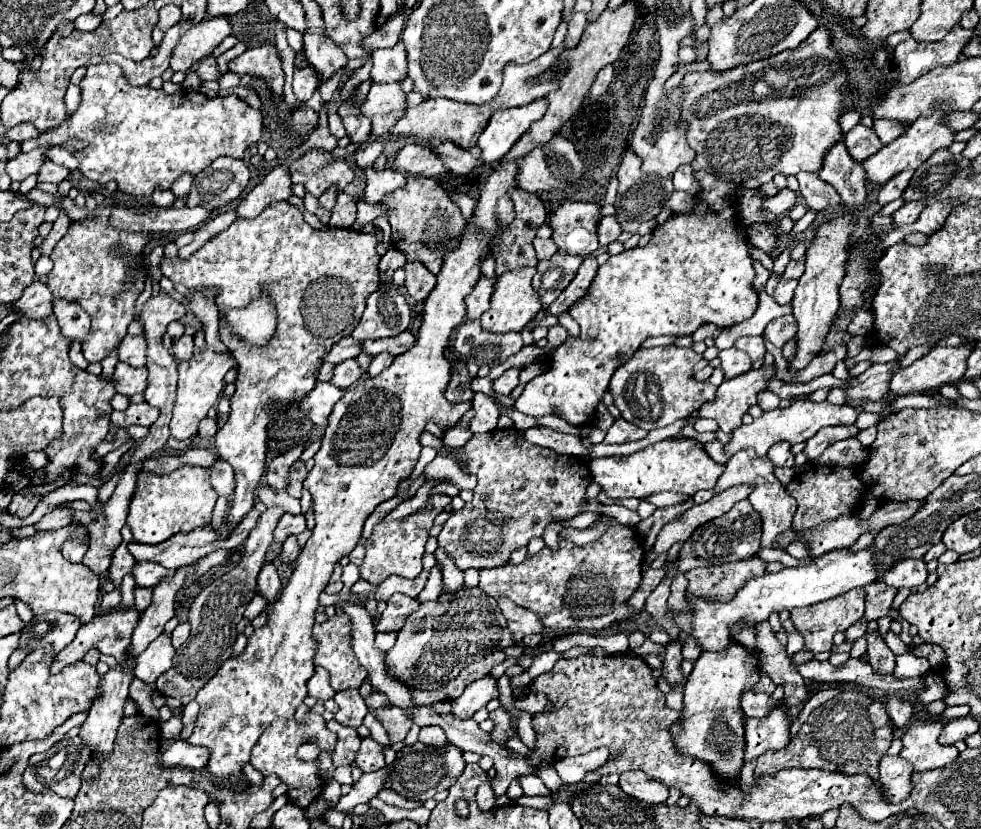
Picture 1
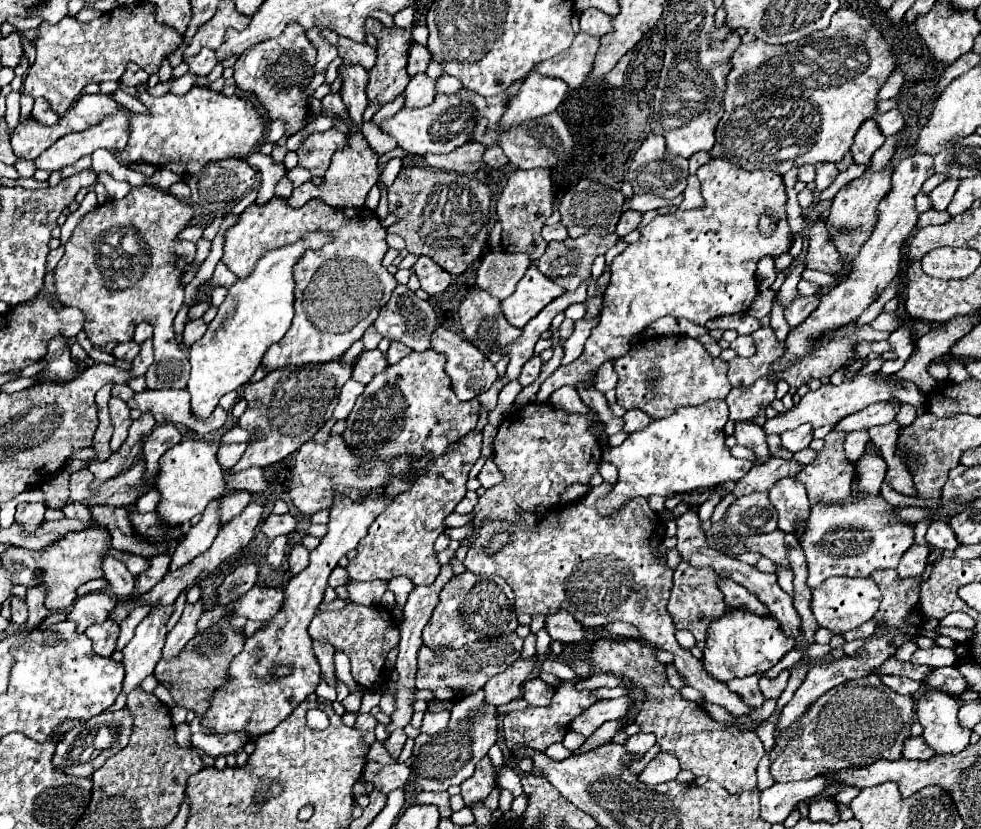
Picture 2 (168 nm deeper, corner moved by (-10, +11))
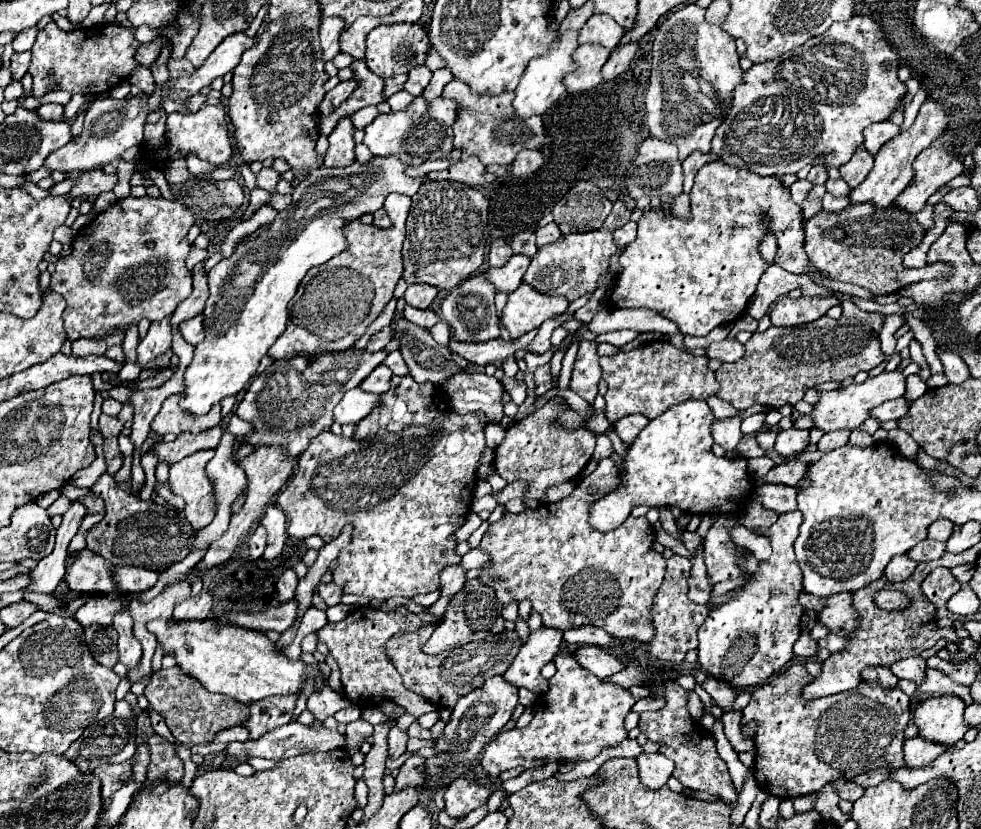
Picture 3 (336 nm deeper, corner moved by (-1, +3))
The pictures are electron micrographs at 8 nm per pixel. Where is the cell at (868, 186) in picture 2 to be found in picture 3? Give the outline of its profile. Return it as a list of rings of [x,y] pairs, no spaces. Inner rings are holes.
[[[927,100],[919,114],[917,114],[917,120],[913,122],[911,128],[899,132],[893,140],[889,140],[889,144],[885,144],[877,156],[875,156],[875,164],[871,168],[871,172],[867,174],[867,178],[863,180],[863,184],[859,188],[853,188],[849,192],[849,200],[851,204],[865,204],[865,202],[871,202],[875,208],[885,208],[885,204],[891,204],[901,192],[903,188],[911,182],[913,178],[913,160],[915,156],[925,150],[945,128],[947,128],[947,114],[943,110],[943,106],[939,102],[933,102],[933,100]]]

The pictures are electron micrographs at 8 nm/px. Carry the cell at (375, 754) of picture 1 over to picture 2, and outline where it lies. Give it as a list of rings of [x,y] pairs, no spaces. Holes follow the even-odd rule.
[[[394,730],[394,732],[390,734],[390,738],[384,742],[384,746],[386,746],[386,750],[390,752],[392,758],[398,758],[398,756],[400,756],[404,744],[406,744],[406,734],[404,734],[404,730]]]

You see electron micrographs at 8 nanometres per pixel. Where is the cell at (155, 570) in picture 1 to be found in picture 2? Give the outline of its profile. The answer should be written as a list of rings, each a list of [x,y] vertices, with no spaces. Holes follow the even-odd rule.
[[[110,550],[110,556],[114,556],[116,560],[122,560],[126,564],[126,568],[130,570],[132,576],[138,576],[146,570],[146,564],[148,564],[148,558],[144,556],[136,556],[136,554],[130,554],[130,552],[118,552],[118,550]]]

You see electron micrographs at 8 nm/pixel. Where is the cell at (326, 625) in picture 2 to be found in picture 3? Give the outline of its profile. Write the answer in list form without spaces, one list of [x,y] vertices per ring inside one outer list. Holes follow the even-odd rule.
[[[361,606],[361,608],[355,608],[355,612],[349,612],[349,616],[337,624],[327,622],[315,634],[321,642],[327,644],[327,648],[331,650],[331,656],[337,660],[339,672],[341,672],[343,694],[347,696],[347,700],[351,704],[377,706],[383,700],[393,700],[399,706],[403,706],[409,714],[419,718],[421,714],[437,710],[437,706],[433,706],[429,700],[425,700],[423,696],[419,696],[403,686],[399,672],[395,670],[393,662],[385,656],[385,644],[397,632],[415,630],[417,626],[421,626],[425,622],[439,622],[439,620],[441,618],[435,618],[427,612],[409,614],[407,618],[403,618],[401,614],[389,614],[389,612],[371,608],[371,606]]]

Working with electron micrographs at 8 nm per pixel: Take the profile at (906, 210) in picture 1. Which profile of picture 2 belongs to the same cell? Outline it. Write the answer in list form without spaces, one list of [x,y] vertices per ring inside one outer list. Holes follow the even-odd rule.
[[[946,180],[946,182],[942,182],[938,188],[934,188],[934,190],[930,192],[932,206],[934,206],[936,210],[946,210],[948,204],[952,202],[952,198],[954,198],[954,192],[958,190],[958,184],[960,184],[960,180]]]

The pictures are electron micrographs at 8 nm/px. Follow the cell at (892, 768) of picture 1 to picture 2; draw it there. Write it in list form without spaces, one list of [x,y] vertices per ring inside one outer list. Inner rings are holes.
[[[912,736],[904,744],[904,758],[910,758],[910,760],[928,760],[930,758],[928,750],[930,750],[930,746],[926,744],[926,740],[922,736]]]

